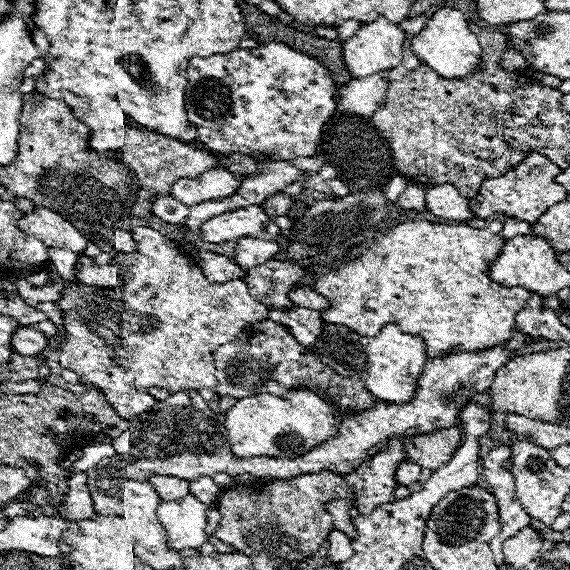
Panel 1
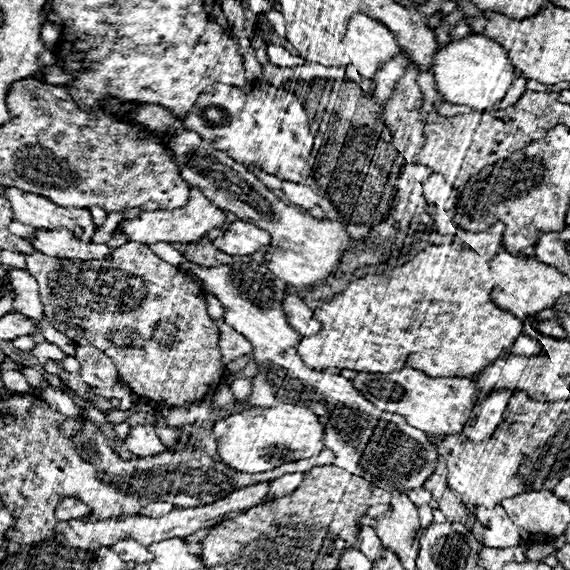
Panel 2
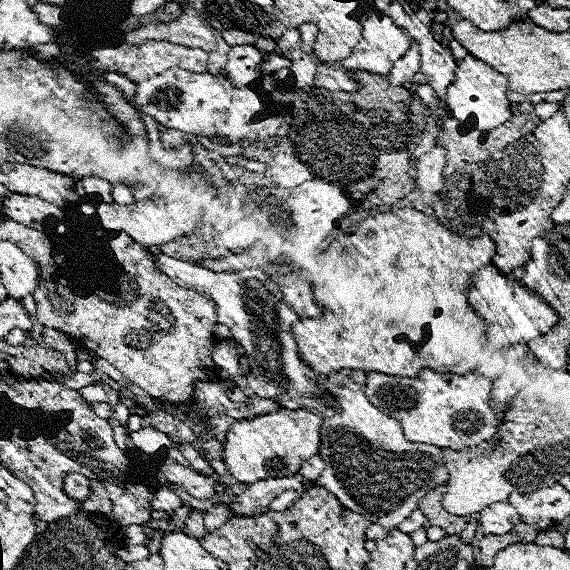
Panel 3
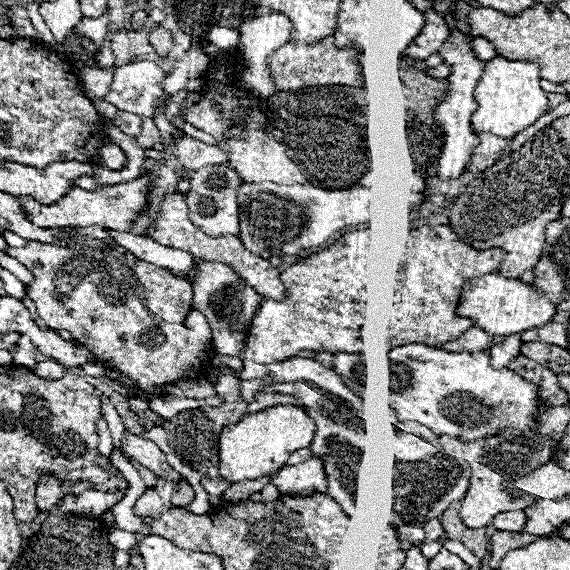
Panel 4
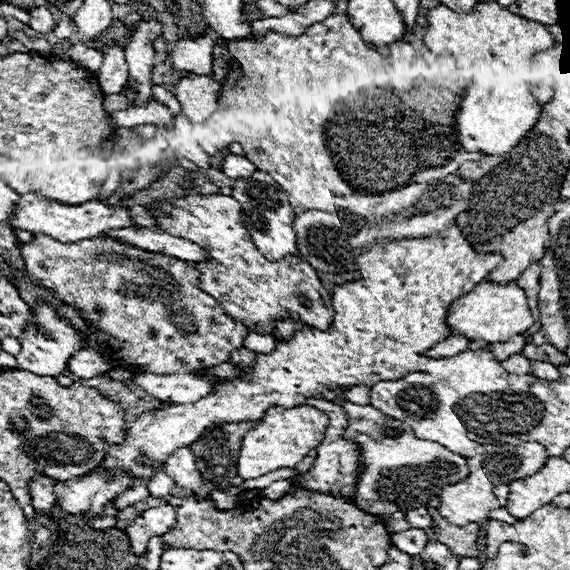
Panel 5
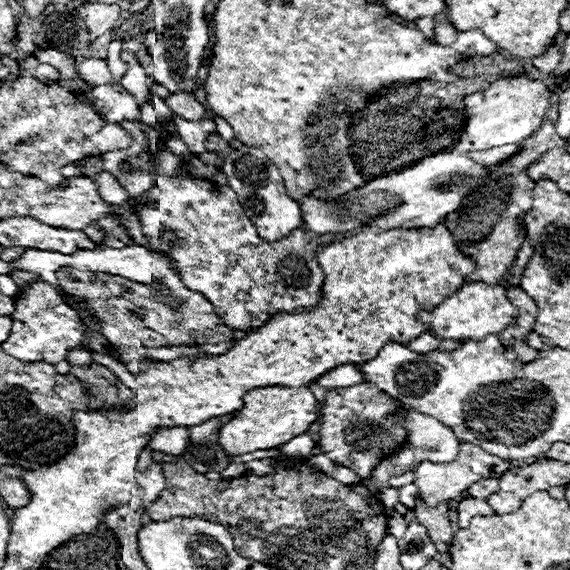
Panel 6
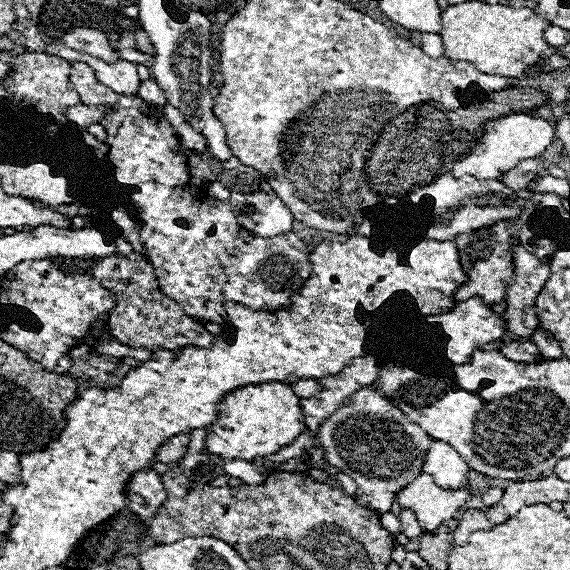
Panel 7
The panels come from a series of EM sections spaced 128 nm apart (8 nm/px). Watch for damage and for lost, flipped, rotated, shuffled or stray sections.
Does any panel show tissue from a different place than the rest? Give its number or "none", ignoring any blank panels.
none

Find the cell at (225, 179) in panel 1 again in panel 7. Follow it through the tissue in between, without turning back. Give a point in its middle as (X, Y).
(5, 210)

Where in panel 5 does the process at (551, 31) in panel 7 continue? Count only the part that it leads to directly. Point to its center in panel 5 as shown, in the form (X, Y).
(511, 209)

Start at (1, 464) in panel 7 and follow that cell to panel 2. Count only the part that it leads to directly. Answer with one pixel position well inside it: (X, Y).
(70, 508)

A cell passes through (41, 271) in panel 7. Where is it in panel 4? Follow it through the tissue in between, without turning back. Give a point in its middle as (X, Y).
(24, 352)

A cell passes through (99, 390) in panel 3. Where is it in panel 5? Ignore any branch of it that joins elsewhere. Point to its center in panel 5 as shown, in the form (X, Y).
(318, 547)

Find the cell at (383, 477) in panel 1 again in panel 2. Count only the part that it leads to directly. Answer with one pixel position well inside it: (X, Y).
(397, 532)

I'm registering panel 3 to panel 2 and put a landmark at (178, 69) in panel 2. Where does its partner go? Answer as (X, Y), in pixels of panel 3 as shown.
(134, 54)

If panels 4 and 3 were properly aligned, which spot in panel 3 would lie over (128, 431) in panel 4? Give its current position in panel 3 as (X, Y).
(137, 427)

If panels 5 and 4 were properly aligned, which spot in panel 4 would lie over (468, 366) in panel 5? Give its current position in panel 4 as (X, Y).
(469, 363)

